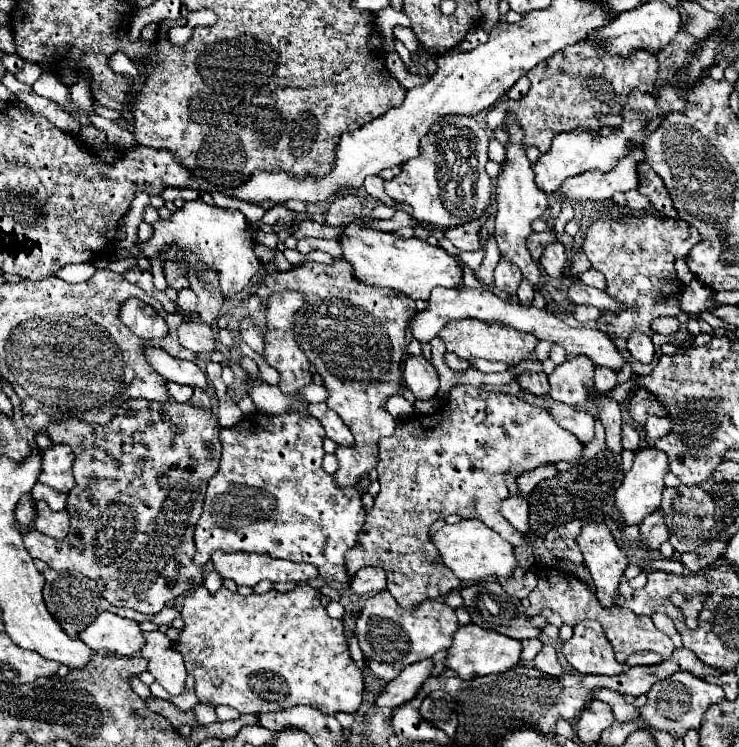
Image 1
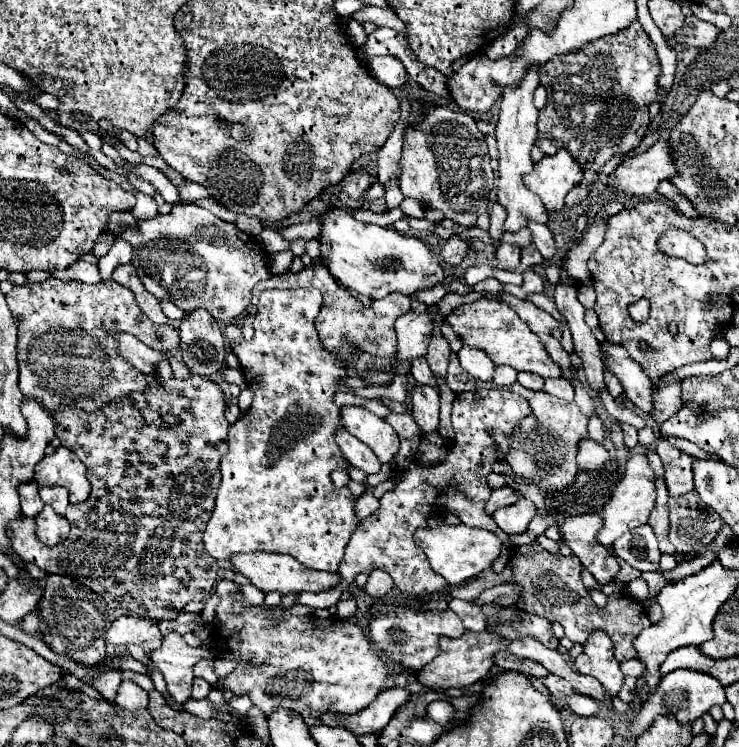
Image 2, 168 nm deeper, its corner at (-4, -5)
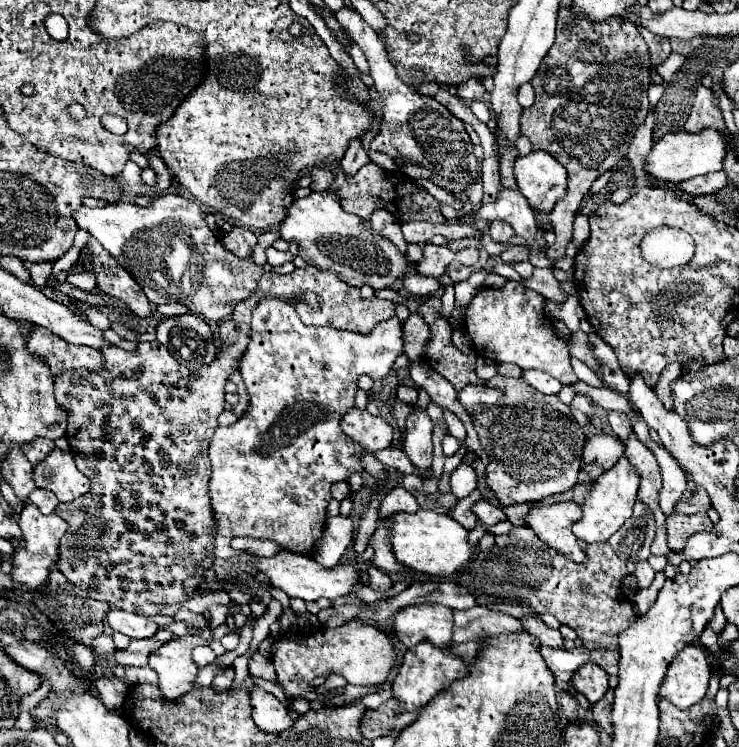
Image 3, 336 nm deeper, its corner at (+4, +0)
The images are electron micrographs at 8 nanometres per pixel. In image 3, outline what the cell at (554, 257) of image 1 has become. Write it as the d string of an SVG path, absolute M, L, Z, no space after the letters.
M502 188L496 202L484 204L476 214L472 214L472 218L482 218L488 222L504 220L514 228L518 236L522 236L528 242L532 242L538 234L534 210L530 208L528 200L524 200L524 196L518 190Z

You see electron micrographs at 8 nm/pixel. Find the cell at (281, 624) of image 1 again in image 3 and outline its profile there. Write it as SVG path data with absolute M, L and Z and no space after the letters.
M350 620L338 628L326 628L326 636L322 630L316 630L308 636L300 636L300 642L288 636L280 638L272 654L272 664L276 668L278 686L282 686L286 694L286 704L292 706L296 696L310 696L316 690L316 686L312 686L314 678L326 674L340 674L348 684L354 686L382 684L392 670L394 658L394 646L384 632L372 624Z

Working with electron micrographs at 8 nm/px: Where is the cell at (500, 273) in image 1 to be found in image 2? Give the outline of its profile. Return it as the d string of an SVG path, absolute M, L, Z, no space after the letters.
M500 243L500 247L496 249L496 259L498 259L500 269L516 271L520 269L520 247L510 245L510 243Z

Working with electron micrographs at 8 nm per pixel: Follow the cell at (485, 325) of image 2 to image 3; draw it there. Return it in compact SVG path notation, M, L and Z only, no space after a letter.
M506 282L504 288L482 288L464 310L464 328L478 356L496 364L512 362L522 370L544 370L562 384L576 384L578 378L570 366L568 346L554 334L552 322L542 308L544 296L518 282Z

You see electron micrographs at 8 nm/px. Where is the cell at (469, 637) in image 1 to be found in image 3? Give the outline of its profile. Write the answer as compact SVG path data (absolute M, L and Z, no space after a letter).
M420 642L404 654L404 662L398 670L398 676L394 678L392 692L394 692L394 698L404 702L408 712L412 712L414 708L428 704L438 692L446 690L454 680L460 680L464 676L468 676L468 666L452 652L450 646L436 648L434 644Z

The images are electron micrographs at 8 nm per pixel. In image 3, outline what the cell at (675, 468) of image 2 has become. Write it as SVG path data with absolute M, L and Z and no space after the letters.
M636 420L632 422L632 428L634 428L634 434L638 436L638 440L644 440L644 444L652 450L652 454L656 456L660 468L662 468L662 490L660 490L660 508L666 516L672 514L674 510L674 504L680 500L682 492L686 490L686 474L682 472L682 468L678 466L678 462L670 456L670 452L654 442L650 438L650 434L646 432L646 424L642 420Z

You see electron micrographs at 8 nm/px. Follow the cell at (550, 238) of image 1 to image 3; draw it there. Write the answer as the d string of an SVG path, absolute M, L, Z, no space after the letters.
M508 246L500 258L508 264L516 264L516 262L522 262L522 260L528 260L530 258L530 248L528 246Z

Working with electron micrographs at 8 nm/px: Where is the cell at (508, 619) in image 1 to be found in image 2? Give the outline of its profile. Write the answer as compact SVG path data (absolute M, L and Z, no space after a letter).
M484 605L482 607L488 627L496 633L518 639L518 637L536 637L550 649L558 649L560 641L552 633L552 623L544 617L530 615L518 607L500 607L500 605Z

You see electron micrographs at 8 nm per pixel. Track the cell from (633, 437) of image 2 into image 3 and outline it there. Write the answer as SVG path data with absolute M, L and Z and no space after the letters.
M608 412L608 424L610 424L614 436L620 438L622 442L628 440L628 436L632 434L632 424L626 418L626 414L622 414L622 412Z

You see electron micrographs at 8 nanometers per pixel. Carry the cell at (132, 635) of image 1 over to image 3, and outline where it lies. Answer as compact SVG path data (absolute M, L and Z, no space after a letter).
M110 610L106 620L114 632L122 632L130 638L152 638L158 632L156 622L152 622L150 618L130 614L124 610Z

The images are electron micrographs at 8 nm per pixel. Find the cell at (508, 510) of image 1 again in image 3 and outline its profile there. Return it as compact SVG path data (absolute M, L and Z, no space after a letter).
M480 500L480 502L476 502L476 504L472 506L472 510L474 510L474 514L480 518L480 522L486 524L486 526L494 526L494 524L498 524L498 522L508 520L506 514L502 512L502 508L490 504L488 500Z

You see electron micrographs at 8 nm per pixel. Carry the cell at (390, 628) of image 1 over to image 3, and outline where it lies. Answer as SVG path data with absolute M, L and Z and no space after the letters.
M442 604L406 606L394 616L394 630L398 640L412 648L422 640L434 646L448 646L452 642L452 610Z

